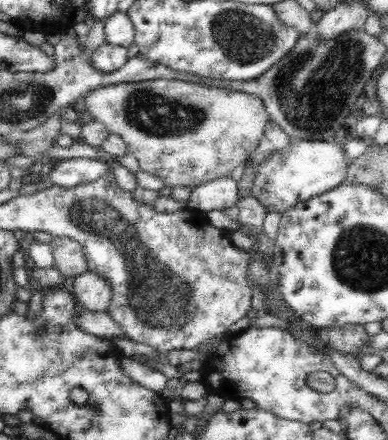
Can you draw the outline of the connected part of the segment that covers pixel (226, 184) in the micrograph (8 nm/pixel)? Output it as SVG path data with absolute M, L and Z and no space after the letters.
M229 175L193 188L187 205L193 211L208 212L227 209L237 200L237 182Z

